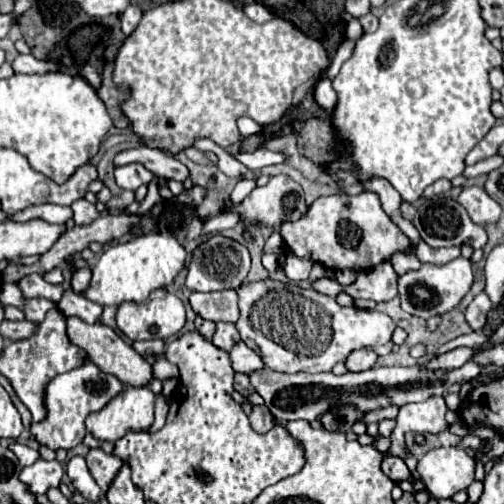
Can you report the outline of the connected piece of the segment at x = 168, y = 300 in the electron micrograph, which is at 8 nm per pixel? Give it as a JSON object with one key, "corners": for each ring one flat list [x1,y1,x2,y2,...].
{"corners":[[155,289,145,301,135,303,127,301,119,305,117,311,117,327,131,339,131,341,141,341,141,339,167,339,175,335,181,327,185,325,185,305,183,301,169,293,167,289]]}

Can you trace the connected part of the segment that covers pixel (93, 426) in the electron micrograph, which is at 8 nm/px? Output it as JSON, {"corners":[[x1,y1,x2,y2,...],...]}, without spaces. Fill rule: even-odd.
{"corners":[[125,387,103,411,87,417,85,427,99,441,115,443,127,431,145,431,153,423,155,395,149,387]]}

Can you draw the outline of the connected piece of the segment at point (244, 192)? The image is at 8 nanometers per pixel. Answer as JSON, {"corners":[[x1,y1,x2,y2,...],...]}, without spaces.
{"corners":[[244,178,240,180,234,187,230,199,234,206,239,205,243,199,245,199,250,192,256,187,256,181,252,179]]}

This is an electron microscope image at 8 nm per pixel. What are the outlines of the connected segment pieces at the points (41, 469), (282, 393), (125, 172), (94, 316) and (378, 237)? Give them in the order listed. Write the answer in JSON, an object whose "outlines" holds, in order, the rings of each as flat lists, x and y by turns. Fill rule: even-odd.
{"outlines":[[[37,459,33,465,25,467,19,475,23,483,29,485,33,495,45,493,49,487,57,487,63,477,63,465,59,461]],[[473,361,459,367,459,371,423,371,423,365,413,367,373,367,361,373,345,373,345,375,333,375,329,373,279,373,271,371,267,367,255,371,249,375,253,389,263,397,269,411,275,415,275,419,281,421,295,421,305,419,313,421,327,409,331,409,337,403,353,403,363,411,373,411,387,405,407,405,413,401,425,401,433,395,445,395,447,389,455,383,465,383,477,379,481,373,481,367]],[[131,163,125,167,115,169,115,181,121,189,137,191,141,185,149,185,153,181,153,173,147,171,141,163]],[[67,289,65,295,61,297,59,309,63,311,63,315,67,315,67,317,75,315,87,323,97,323,103,313,103,305,93,303,93,301,85,299,81,293,75,293,71,289]],[[363,191,361,195,329,195,319,197,311,203,307,213,297,221,287,221,279,229,287,247,303,257,313,253,313,261,327,269,353,269,367,271,389,257,395,251,405,251,409,247,409,237,389,219,383,211,379,195,373,191]]]}

